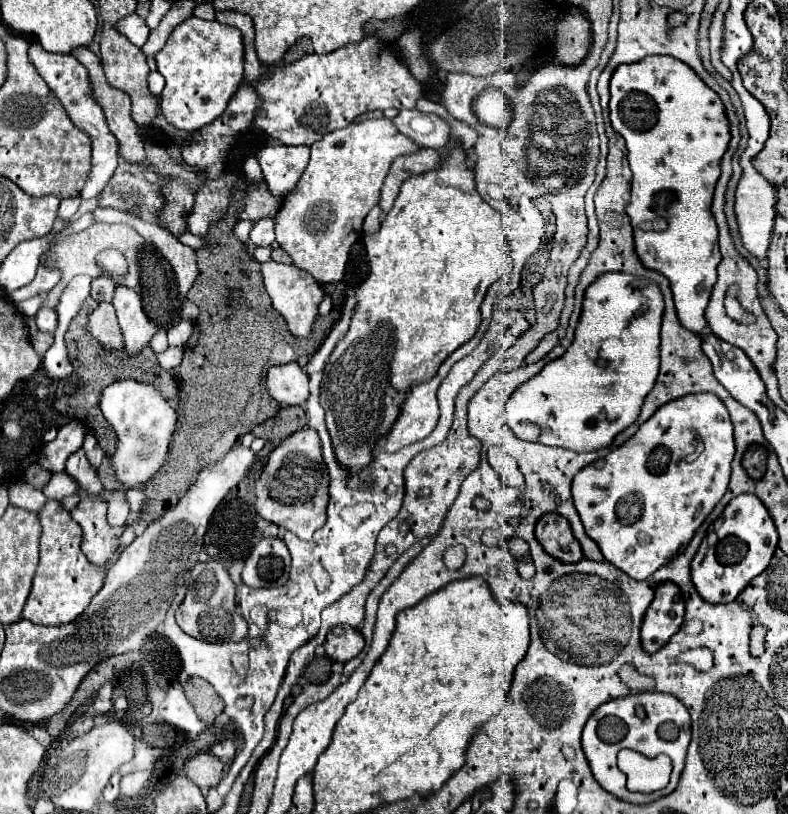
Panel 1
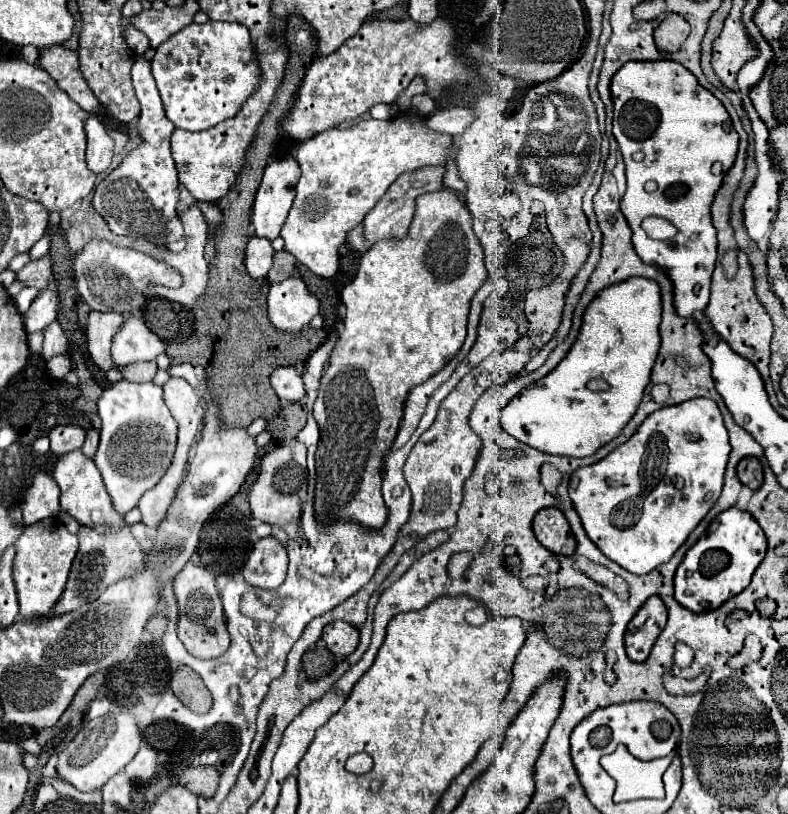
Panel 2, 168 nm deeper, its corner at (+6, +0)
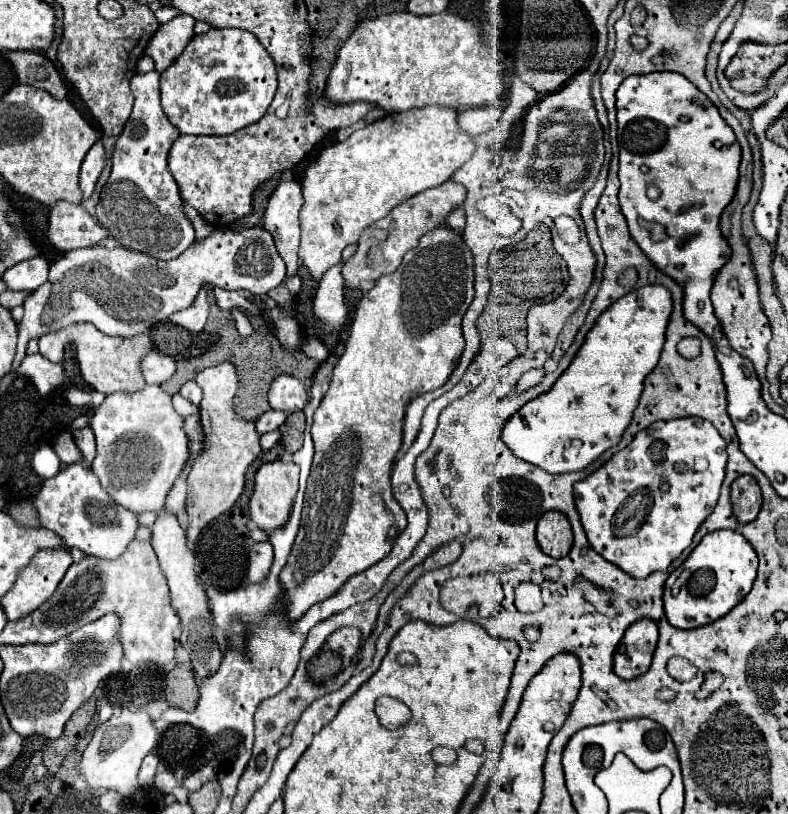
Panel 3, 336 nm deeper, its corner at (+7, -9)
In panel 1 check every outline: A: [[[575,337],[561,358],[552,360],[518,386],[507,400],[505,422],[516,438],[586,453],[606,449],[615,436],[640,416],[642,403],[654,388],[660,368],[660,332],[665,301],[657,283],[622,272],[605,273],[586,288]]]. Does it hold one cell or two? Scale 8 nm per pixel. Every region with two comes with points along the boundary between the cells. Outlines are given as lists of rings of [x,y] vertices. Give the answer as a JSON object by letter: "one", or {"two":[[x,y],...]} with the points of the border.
{"A":"one"}

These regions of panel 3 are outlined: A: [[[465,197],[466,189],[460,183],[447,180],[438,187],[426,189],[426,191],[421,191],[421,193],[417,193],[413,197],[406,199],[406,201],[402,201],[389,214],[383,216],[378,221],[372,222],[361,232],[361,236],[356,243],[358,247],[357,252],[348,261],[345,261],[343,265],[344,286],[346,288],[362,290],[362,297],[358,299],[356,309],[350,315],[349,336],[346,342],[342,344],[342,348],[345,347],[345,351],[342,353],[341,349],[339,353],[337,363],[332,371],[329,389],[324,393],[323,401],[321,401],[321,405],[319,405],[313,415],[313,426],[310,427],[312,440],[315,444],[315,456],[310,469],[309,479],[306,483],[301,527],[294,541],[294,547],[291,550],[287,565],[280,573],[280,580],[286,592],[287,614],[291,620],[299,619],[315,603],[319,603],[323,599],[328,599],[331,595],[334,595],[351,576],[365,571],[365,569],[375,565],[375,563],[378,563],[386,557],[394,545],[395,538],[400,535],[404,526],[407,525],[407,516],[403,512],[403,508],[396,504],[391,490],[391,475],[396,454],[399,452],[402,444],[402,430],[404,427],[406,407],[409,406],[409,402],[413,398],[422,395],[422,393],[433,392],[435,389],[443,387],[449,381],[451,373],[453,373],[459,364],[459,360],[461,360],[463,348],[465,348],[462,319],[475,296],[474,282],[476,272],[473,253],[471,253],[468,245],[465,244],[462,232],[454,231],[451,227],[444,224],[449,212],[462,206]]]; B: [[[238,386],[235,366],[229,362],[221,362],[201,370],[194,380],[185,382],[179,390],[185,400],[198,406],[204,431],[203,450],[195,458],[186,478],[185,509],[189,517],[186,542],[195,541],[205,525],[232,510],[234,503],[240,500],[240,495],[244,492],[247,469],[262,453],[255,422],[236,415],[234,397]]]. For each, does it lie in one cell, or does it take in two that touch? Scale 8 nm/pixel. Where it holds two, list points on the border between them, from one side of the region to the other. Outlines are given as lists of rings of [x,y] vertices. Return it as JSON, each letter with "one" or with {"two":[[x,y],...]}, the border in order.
{"A":{"two":[[443,224],[437,224],[425,232],[393,272],[382,274],[362,292]]},"B":{"two":[[193,380],[201,389],[201,399],[198,405]]}}

